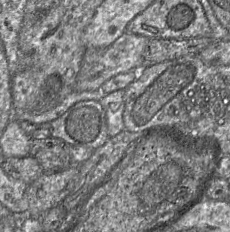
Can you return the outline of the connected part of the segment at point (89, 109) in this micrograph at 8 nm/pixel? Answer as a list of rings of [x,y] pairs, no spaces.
[[[85,100],[76,103],[61,117],[41,125],[19,121],[30,135],[30,130],[46,129],[49,136],[63,140],[72,146],[86,146],[98,149],[109,139],[106,113],[101,103]]]

